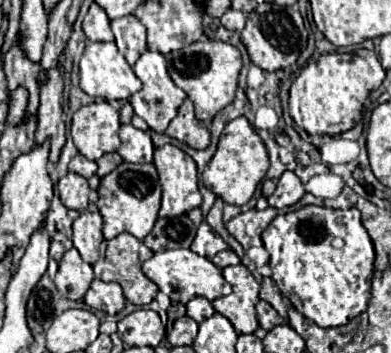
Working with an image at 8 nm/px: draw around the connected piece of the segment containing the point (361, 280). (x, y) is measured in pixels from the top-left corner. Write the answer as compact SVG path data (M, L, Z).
M309 205L277 215L261 237L271 255L273 281L301 315L319 327L339 327L367 309L375 249L355 207L327 209Z

